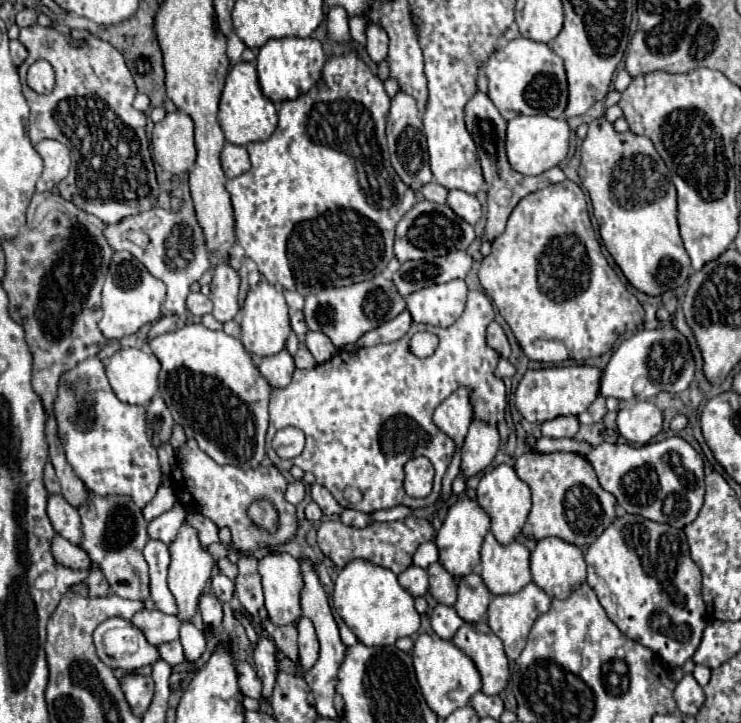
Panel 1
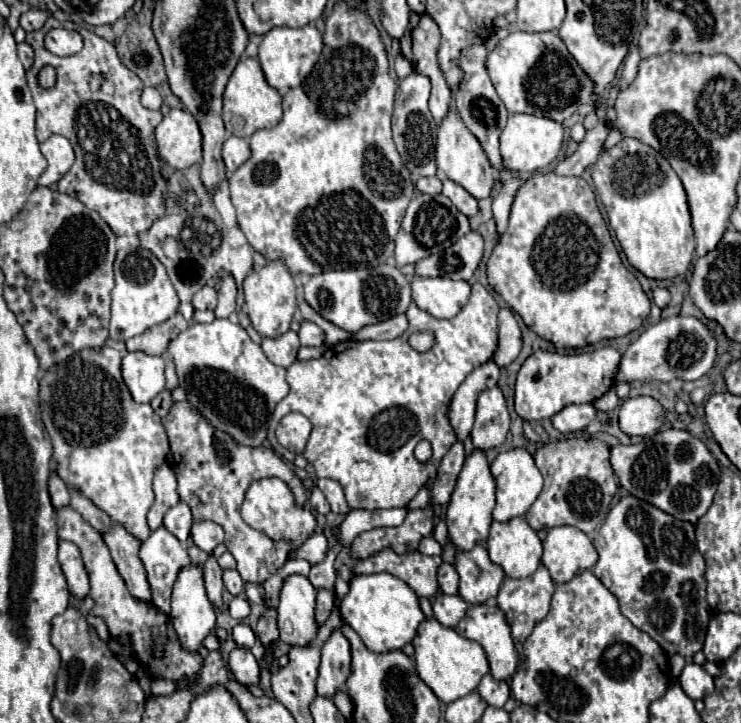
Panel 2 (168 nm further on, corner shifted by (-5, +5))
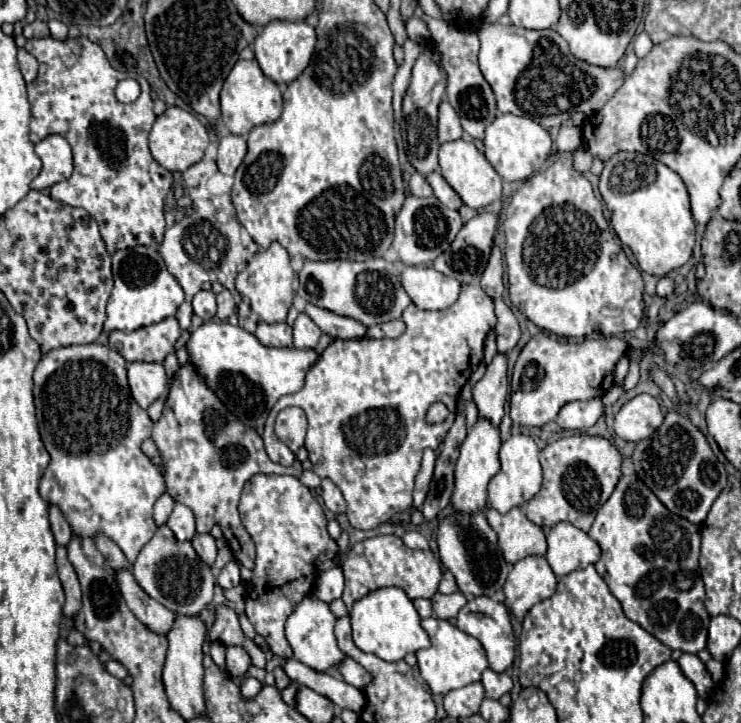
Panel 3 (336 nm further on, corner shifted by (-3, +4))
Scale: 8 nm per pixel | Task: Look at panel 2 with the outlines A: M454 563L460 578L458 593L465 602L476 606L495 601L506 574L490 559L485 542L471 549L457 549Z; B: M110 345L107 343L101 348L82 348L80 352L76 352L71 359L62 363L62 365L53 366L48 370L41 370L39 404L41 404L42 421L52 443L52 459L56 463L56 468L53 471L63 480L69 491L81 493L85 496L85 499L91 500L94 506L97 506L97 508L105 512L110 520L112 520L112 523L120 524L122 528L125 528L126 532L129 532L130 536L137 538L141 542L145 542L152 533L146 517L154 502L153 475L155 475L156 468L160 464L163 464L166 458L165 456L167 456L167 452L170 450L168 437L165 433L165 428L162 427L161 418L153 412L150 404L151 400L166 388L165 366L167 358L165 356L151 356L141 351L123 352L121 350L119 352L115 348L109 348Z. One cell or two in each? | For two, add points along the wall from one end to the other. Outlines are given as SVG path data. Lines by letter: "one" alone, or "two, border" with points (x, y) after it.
A: one
B: two, border (123, 352), (121, 377), (130, 395), (137, 402), (149, 403)

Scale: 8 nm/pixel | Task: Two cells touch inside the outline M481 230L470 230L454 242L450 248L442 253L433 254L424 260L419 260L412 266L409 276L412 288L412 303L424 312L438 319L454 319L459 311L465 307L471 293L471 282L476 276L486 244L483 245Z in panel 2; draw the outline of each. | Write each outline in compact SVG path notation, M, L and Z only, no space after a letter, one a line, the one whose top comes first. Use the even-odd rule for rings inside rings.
M470 230L442 253L419 260L412 266L412 274L421 277L442 277L473 282L486 244L481 230Z
M409 276L412 303L438 319L454 319L465 307L471 293L471 282L442 277Z

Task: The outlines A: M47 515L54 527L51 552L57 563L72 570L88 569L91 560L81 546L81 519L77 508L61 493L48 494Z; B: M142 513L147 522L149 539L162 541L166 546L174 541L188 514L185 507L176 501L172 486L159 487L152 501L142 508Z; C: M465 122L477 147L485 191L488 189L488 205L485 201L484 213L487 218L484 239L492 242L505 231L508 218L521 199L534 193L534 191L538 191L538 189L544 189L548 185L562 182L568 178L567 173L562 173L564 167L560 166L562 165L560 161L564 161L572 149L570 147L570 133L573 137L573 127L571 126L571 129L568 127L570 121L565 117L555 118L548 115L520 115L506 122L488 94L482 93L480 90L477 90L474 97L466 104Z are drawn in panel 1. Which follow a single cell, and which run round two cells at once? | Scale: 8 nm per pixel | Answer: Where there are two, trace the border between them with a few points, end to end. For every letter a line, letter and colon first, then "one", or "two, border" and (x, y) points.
A: two, border (55, 534), (60, 534), (75, 544), (80, 545)
B: two, border (176, 501), (168, 510), (147, 522)
C: two, border (507, 122), (505, 152), (514, 169), (534, 175), (559, 166)

